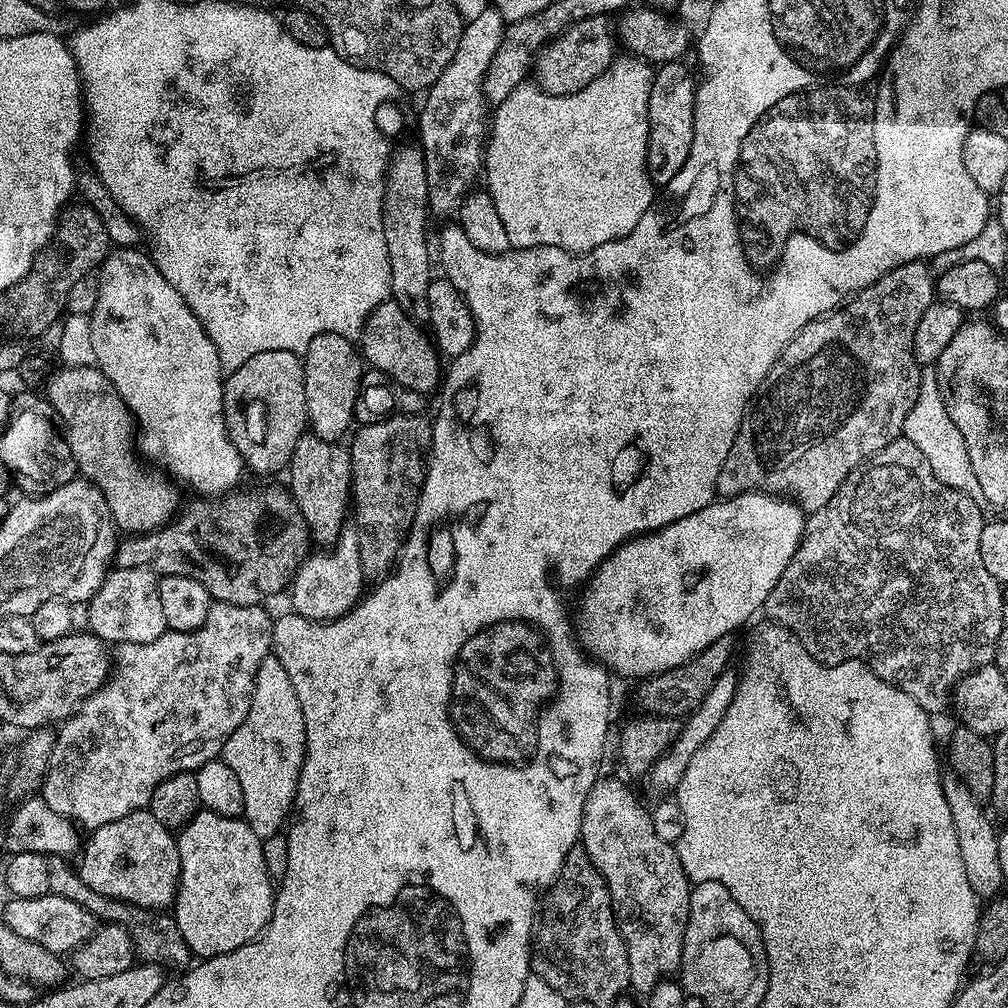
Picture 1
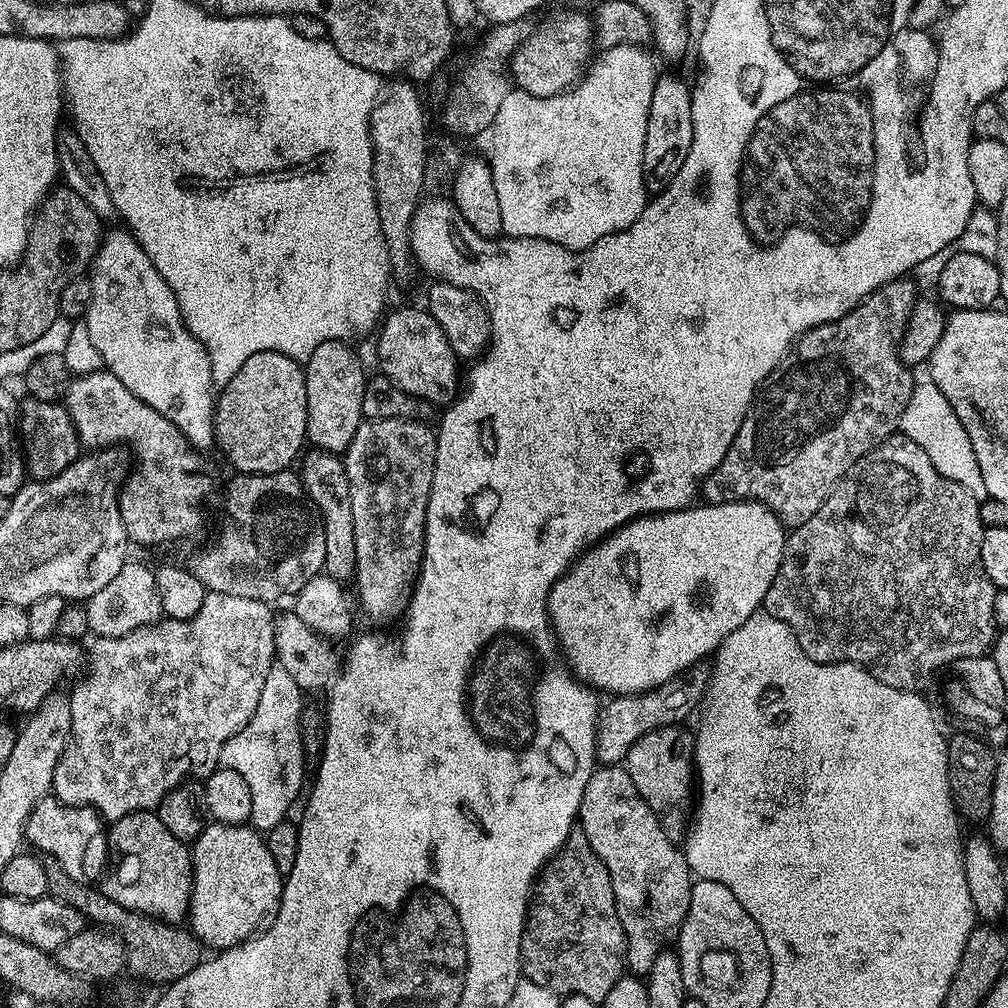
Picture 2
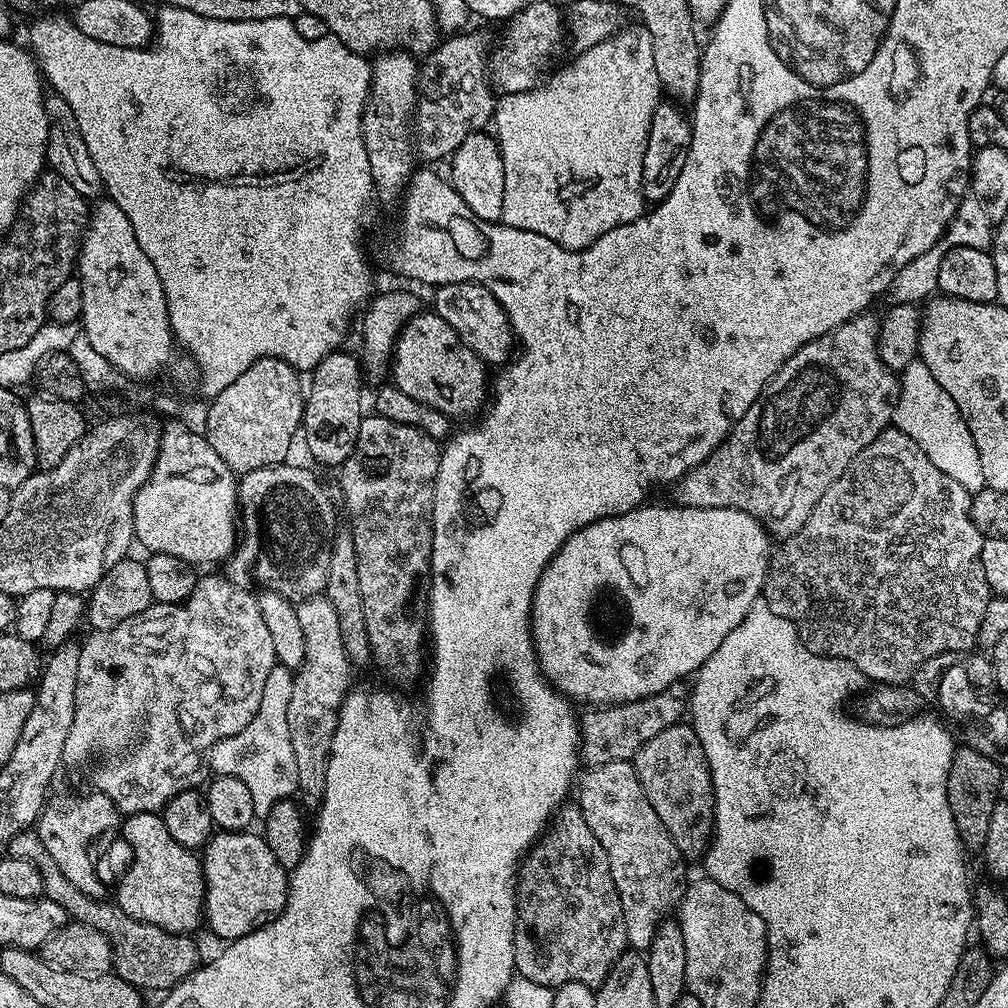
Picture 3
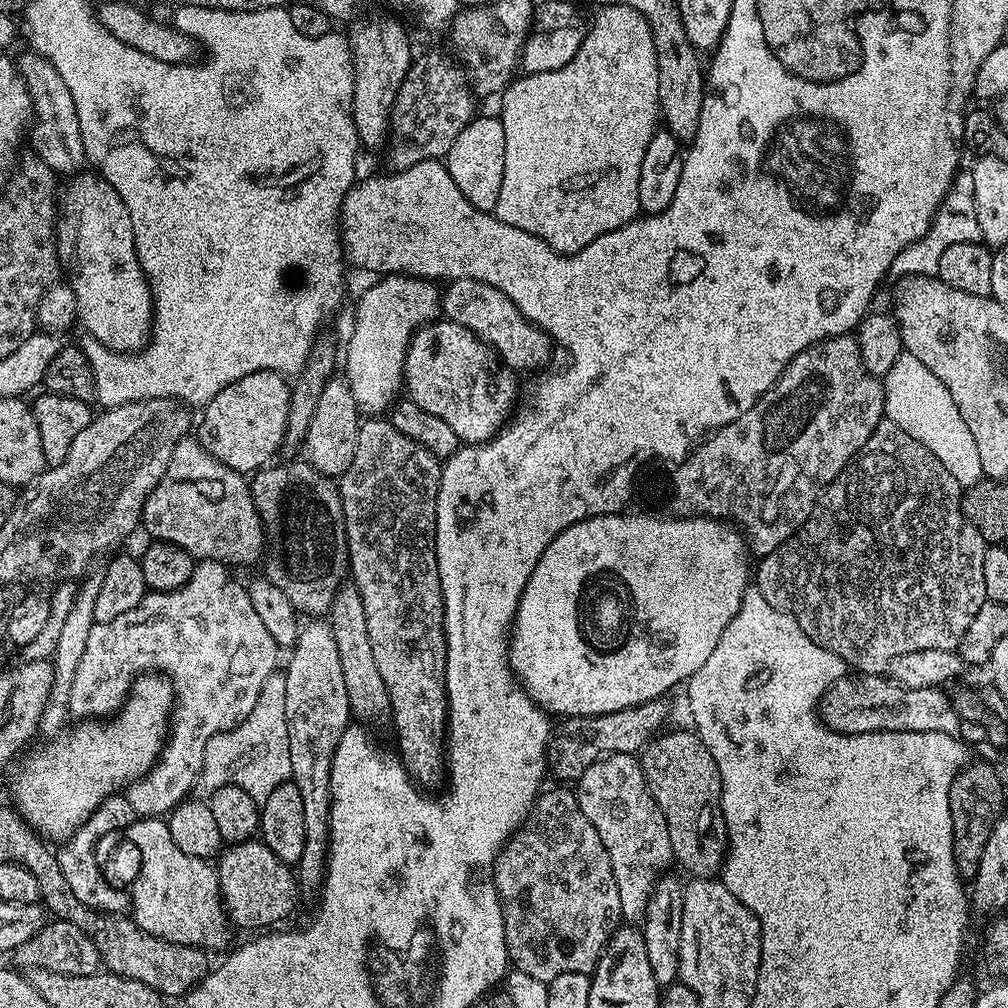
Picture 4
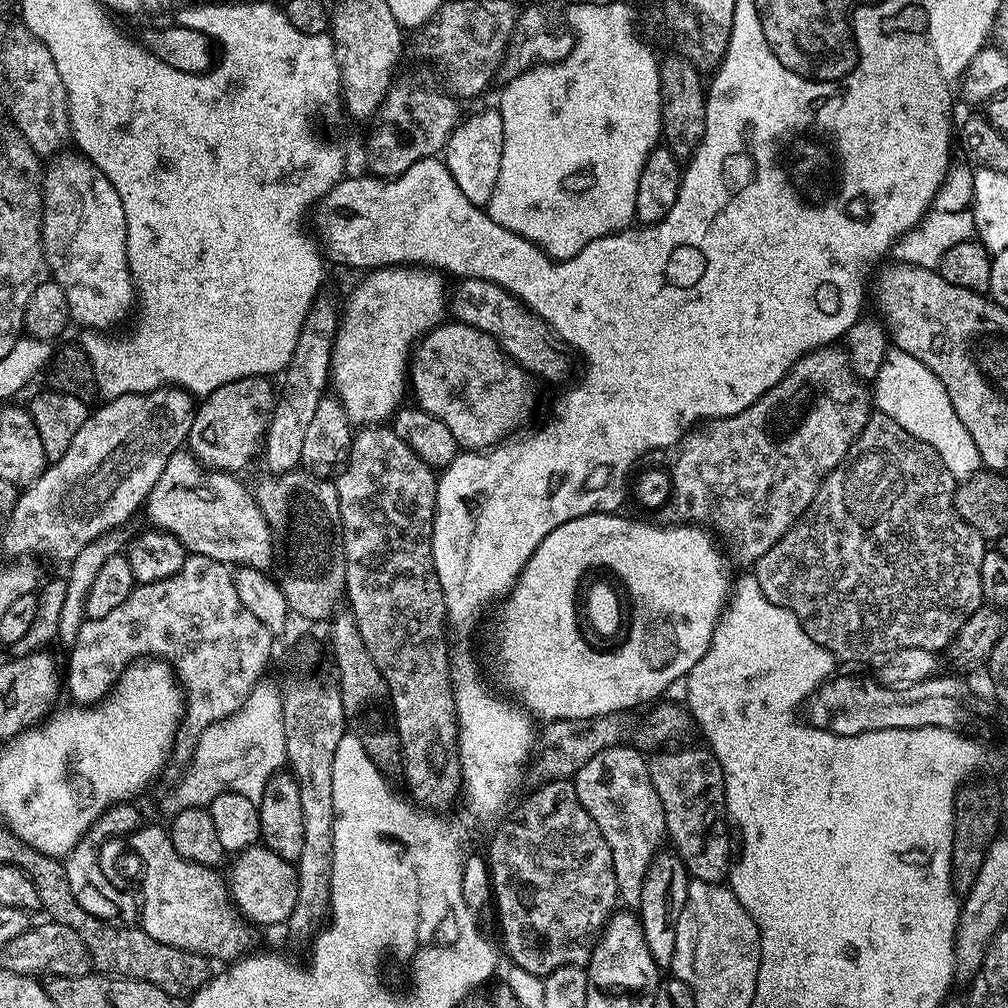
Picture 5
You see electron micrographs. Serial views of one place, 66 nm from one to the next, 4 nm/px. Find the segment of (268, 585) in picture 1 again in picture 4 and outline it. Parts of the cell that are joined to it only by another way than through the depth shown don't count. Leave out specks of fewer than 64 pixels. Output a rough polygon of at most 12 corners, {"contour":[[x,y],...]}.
{"contour":[[307,462],[250,480],[266,576],[297,613],[346,576],[340,489]]}

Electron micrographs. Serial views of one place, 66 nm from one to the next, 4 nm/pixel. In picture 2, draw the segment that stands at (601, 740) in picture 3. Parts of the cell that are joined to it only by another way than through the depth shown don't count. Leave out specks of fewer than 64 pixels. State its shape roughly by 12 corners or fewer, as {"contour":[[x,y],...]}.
{"contour":[[710,668],[612,696],[596,733],[596,759],[616,766],[650,730],[701,707]]}

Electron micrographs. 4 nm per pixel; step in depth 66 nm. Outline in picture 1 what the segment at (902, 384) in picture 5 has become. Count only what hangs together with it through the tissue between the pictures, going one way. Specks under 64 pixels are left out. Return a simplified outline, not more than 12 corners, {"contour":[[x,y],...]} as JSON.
{"contour":[[935,367],[902,436],[938,482],[985,503],[970,454],[940,393]]}

